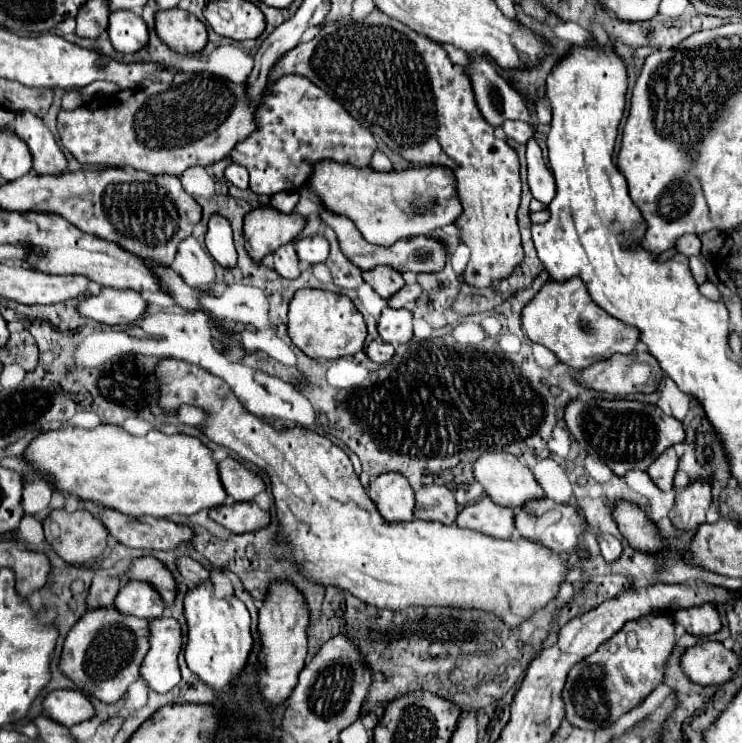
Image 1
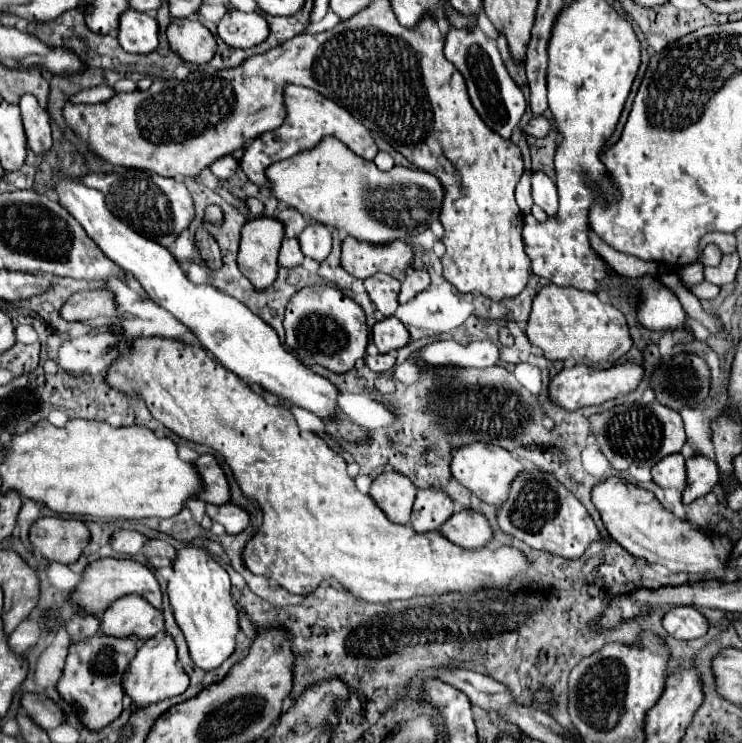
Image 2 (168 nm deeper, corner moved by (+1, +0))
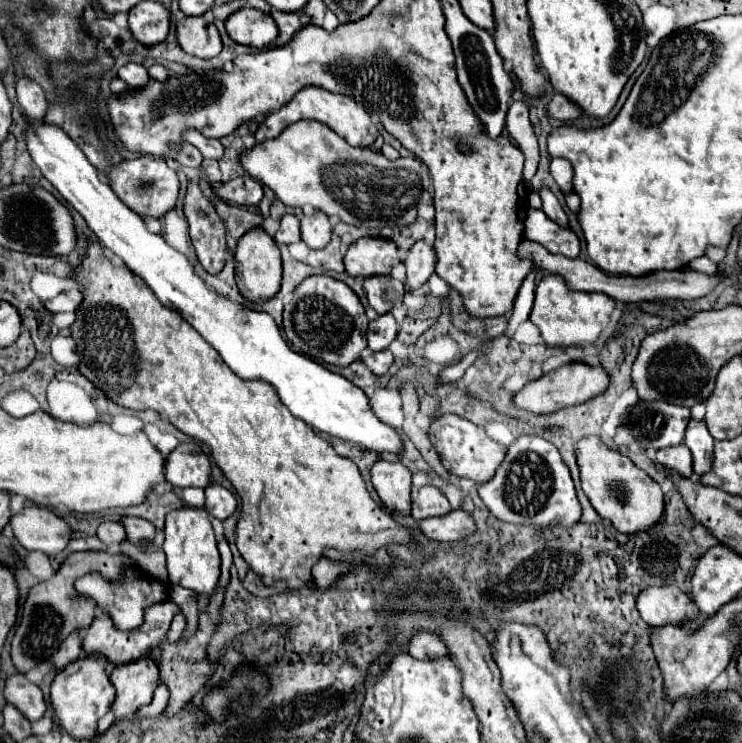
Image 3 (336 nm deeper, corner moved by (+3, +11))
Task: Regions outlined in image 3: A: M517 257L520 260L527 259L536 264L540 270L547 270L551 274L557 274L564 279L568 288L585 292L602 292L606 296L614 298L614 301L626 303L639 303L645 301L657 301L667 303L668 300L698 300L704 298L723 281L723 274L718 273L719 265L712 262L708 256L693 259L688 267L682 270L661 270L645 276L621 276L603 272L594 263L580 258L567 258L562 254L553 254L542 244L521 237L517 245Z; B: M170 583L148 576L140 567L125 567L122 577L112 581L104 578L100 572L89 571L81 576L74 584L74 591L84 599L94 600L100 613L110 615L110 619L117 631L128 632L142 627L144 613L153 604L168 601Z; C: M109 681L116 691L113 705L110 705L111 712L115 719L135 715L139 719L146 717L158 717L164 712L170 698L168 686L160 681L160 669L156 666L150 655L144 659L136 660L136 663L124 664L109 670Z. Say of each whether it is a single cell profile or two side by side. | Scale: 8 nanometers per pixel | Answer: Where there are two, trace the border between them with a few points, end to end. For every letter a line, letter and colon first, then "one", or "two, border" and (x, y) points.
A: two, border (688, 267), (705, 273), (717, 273)
B: one
C: two, border (160, 681), (154, 690), (152, 700), (146, 706), (142, 706), (135, 715)

